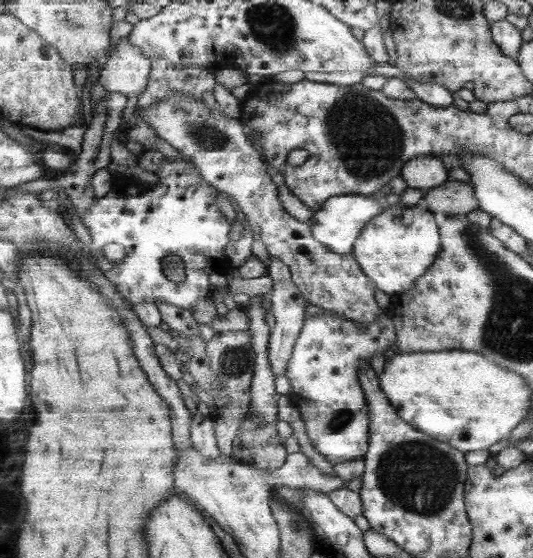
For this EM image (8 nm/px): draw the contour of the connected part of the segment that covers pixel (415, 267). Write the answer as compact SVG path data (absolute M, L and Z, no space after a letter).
M424 205L386 206L384 212L374 217L360 233L353 254L376 287L389 295L400 297L411 291L416 281L427 273L441 253L441 232L434 212Z

